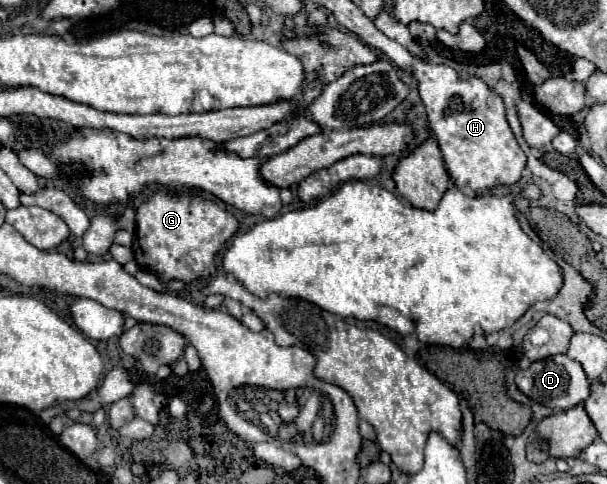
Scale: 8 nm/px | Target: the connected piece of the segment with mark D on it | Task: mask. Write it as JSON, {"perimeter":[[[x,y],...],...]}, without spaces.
{"perimeter":[[[556,354],[546,360],[538,360],[528,370],[520,370],[516,374],[516,384],[528,398],[532,398],[538,404],[544,404],[556,412],[570,410],[572,406],[584,402],[590,394],[590,382],[588,382],[584,370],[580,368],[580,364],[576,360],[568,358],[566,354]]]}

